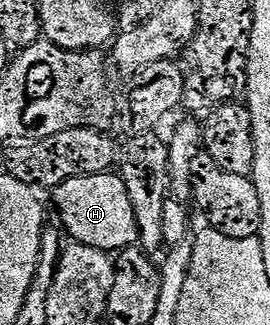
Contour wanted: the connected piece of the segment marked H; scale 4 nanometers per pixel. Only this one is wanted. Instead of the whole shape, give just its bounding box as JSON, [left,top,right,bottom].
[52,173,138,252]

